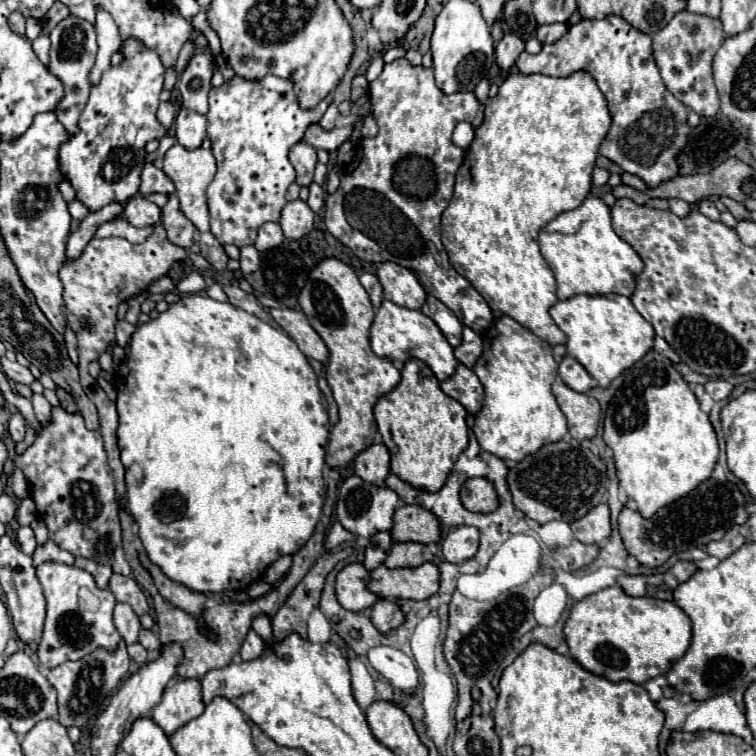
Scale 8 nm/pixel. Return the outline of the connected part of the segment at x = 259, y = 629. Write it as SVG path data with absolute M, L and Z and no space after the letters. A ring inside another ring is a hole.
M268 615L256 617L254 623L252 623L252 629L262 637L262 641L264 641L266 645L272 645L272 643L274 643L274 641L272 641L272 627L270 627L270 621L268 621Z

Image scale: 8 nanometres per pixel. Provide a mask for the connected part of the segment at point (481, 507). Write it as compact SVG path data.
M468 479L462 485L460 501L474 513L492 513L498 507L498 495L488 479Z

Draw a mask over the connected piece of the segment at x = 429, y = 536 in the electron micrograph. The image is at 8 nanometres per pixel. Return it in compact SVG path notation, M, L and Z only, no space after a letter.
M402 505L394 513L394 527L390 535L396 543L440 543L440 523L420 505Z

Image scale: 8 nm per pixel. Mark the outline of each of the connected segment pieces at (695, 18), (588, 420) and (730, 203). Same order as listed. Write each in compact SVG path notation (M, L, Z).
M688 9L678 11L666 27L652 35L652 55L666 89L700 117L714 117L720 111L720 97L712 77L712 61L724 39L726 33L720 19L702 17Z
M558 377L552 385L552 393L556 397L558 407L568 419L568 433L576 441L592 439L596 435L598 423L600 423L600 405L594 397L576 393L570 387L564 385L564 381Z
M720 197L720 201L728 207L728 211L736 217L736 221L746 221L746 219L750 219L750 211L742 205L742 203L738 203L738 201L734 201L734 199L730 199L730 197Z

